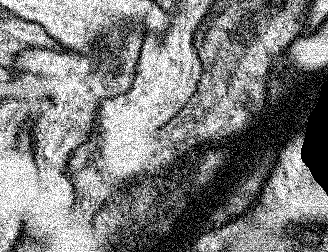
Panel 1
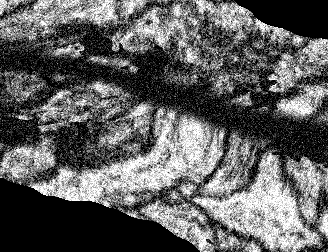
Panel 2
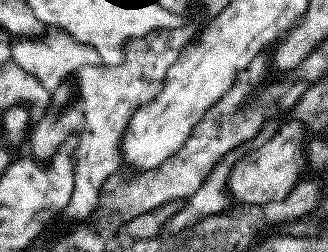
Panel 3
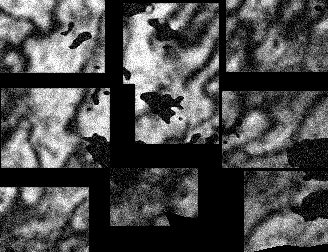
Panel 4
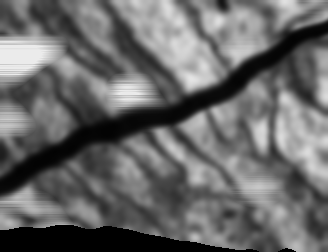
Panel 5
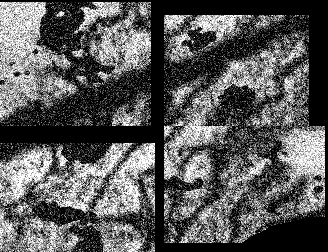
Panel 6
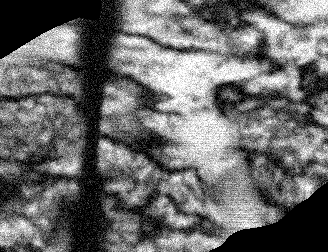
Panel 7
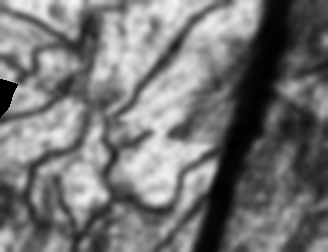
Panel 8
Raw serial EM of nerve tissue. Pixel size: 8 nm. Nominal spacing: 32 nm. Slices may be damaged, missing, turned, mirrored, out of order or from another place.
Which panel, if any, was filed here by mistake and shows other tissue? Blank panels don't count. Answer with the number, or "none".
none

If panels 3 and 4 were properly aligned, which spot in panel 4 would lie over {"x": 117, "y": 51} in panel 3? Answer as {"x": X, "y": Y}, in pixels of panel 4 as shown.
{"x": 55, "y": 19}

